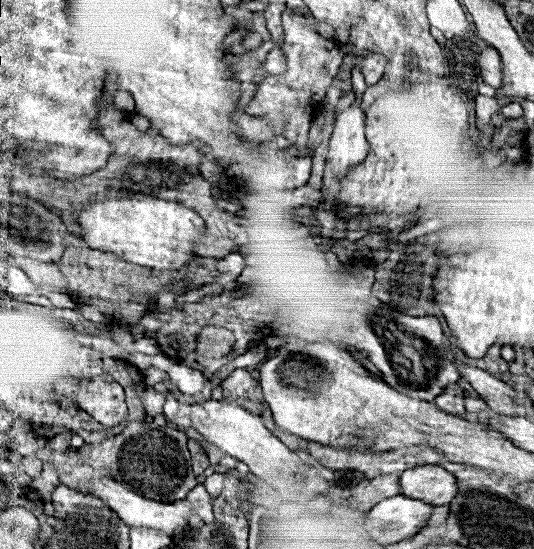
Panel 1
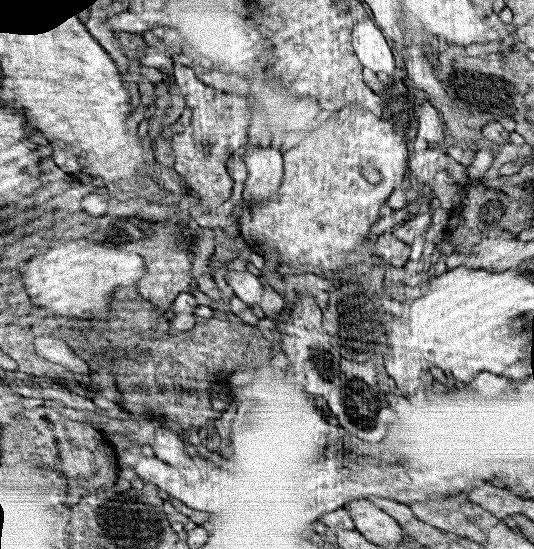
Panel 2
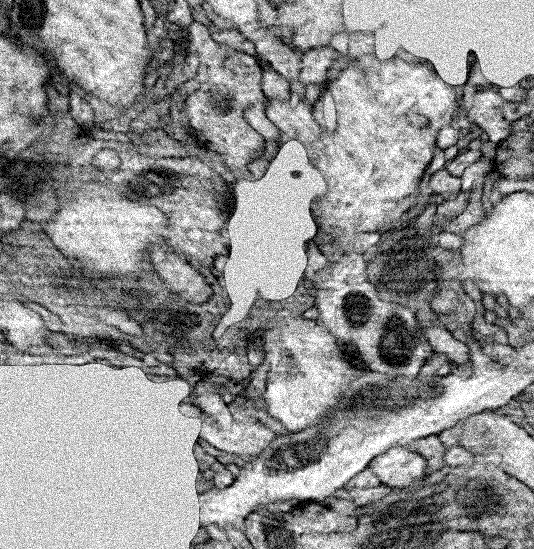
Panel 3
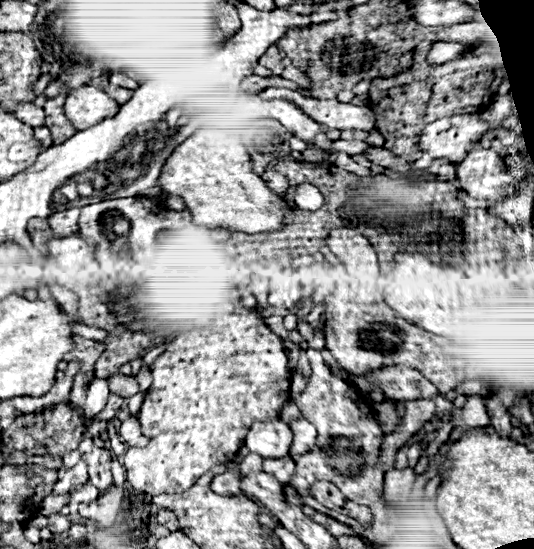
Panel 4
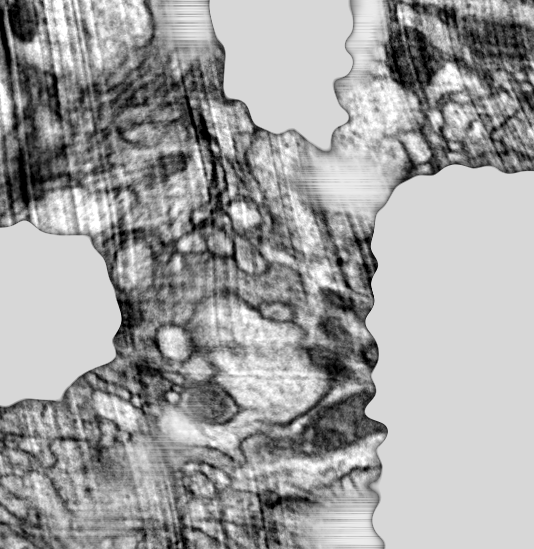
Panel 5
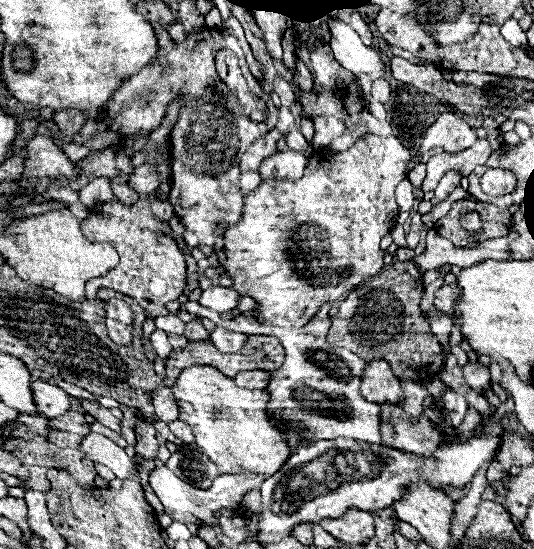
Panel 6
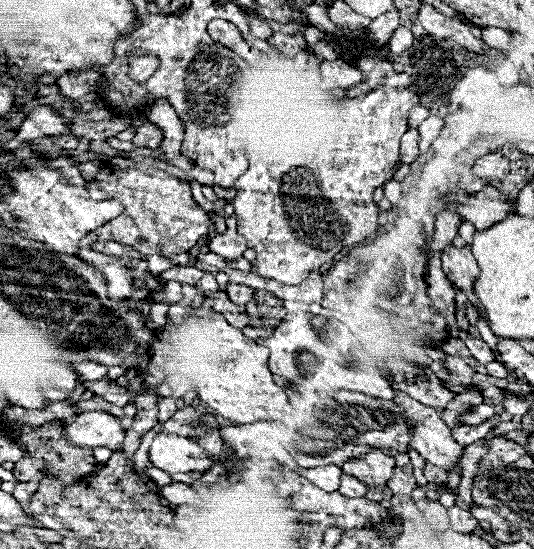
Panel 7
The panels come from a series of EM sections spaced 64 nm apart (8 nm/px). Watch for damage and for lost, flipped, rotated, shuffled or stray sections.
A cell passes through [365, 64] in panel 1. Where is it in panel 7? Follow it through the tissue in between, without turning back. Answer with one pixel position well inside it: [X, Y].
[335, 74]

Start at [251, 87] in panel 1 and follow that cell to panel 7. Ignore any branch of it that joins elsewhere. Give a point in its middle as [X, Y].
[150, 136]

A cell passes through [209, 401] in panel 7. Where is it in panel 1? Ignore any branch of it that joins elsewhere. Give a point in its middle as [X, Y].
[316, 389]

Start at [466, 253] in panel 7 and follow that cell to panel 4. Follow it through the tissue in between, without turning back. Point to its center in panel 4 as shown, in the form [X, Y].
[85, 352]

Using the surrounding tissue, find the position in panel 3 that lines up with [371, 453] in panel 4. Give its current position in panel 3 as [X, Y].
[194, 98]

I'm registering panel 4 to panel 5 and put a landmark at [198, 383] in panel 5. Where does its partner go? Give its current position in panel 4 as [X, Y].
[277, 162]

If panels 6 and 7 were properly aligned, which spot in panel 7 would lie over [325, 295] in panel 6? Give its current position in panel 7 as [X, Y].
[314, 252]

